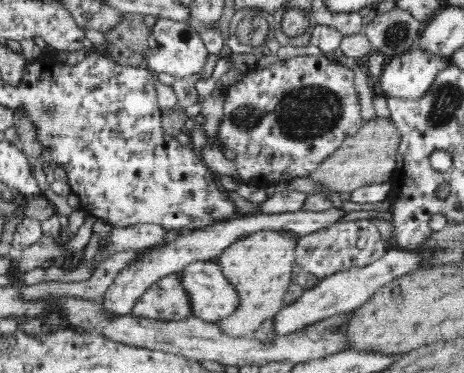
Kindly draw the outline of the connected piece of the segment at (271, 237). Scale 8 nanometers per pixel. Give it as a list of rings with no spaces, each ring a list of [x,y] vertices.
[[[258,230],[231,243],[216,260],[223,275],[239,294],[240,308],[231,317],[219,322],[219,331],[234,338],[254,338],[255,331],[265,320],[275,317],[283,308],[283,299],[292,283],[295,248],[298,240],[285,230]]]

